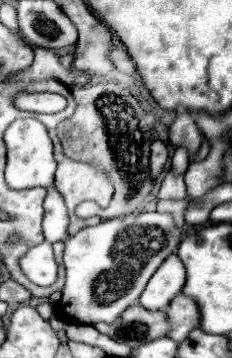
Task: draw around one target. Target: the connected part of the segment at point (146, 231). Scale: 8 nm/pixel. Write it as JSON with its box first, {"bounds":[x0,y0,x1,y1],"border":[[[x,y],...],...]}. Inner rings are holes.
{"bounds":[60,212,182,324],"border":[[[162,212],[104,220],[98,226],[68,236],[64,250],[66,286],[62,290],[60,314],[82,324],[114,322],[124,308],[138,302],[152,274],[170,254],[176,252],[180,240],[182,230],[174,224],[172,214]],[[136,240],[140,244],[136,244]]]}

